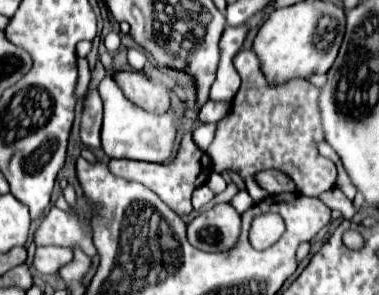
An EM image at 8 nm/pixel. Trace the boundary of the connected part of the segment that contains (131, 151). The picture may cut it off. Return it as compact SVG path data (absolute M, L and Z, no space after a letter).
M105 76L99 84L99 94L103 98L103 128L101 128L101 146L109 158L133 158L145 162L167 162L173 156L175 136L179 126L183 124L175 110L167 110L165 114L145 112L137 104L133 104L127 96L123 96L121 88L113 78Z

